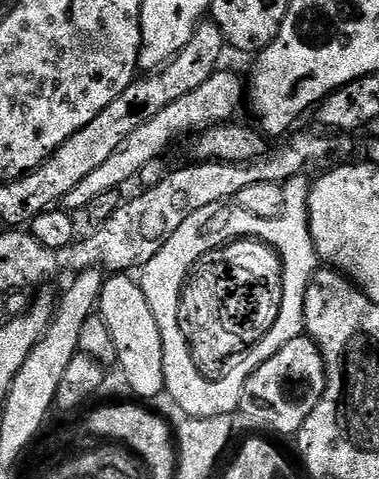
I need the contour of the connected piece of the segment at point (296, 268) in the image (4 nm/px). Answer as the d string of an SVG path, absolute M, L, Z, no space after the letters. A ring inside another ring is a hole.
M305 175L294 176L284 185L284 202L286 210L277 220L256 218L256 214L248 214L248 210L239 208L237 203L223 202L204 206L204 210L196 210L196 214L180 225L180 230L164 242L160 254L152 258L140 272L140 283L144 290L144 298L148 298L148 306L152 306L152 314L156 317L156 326L160 326L160 338L164 342L164 382L165 395L174 399L180 411L186 412L190 418L212 418L220 414L234 414L242 403L244 382L250 375L251 365L239 366L232 378L223 380L222 384L206 384L198 372L194 372L194 364L190 364L190 356L186 356L186 344L182 344L182 335L178 333L178 320L174 317L174 308L178 301L178 284L182 284L182 272L190 264L190 260L205 261L205 256L218 252L218 247L227 238L234 238L239 233L262 233L276 242L282 259L282 296L286 299L286 308L282 308L282 317L276 322L275 330L286 328L290 320L304 318L304 294L308 290L310 280L319 271L318 251L314 248L310 233L310 192L311 181Z

